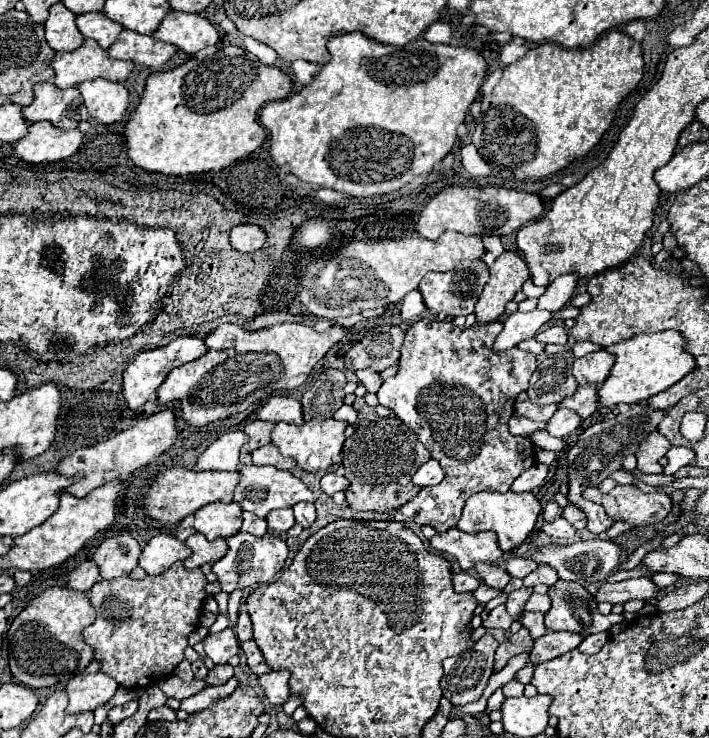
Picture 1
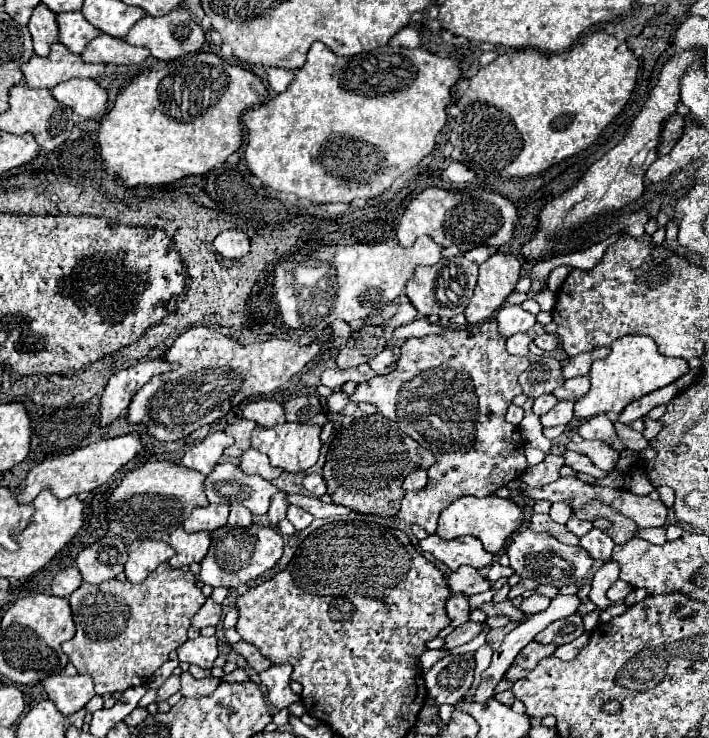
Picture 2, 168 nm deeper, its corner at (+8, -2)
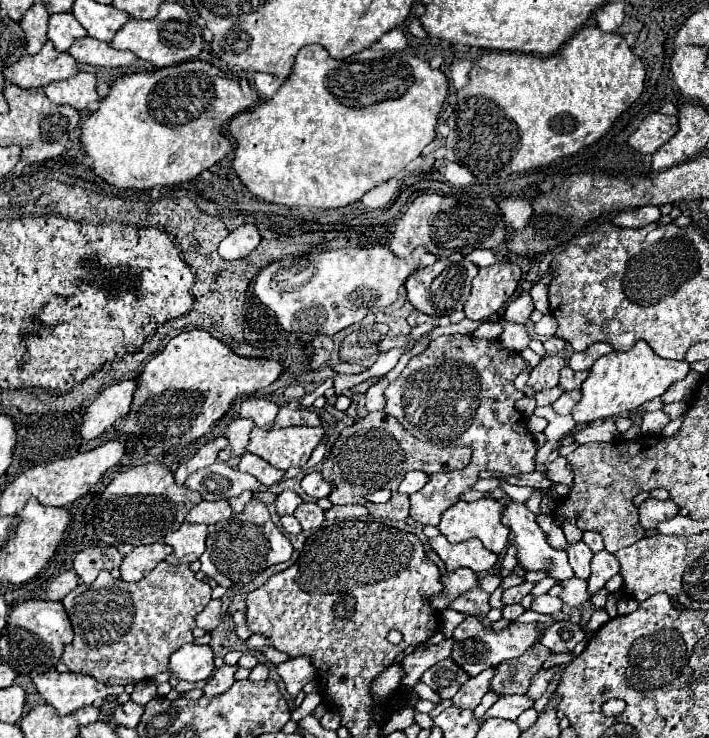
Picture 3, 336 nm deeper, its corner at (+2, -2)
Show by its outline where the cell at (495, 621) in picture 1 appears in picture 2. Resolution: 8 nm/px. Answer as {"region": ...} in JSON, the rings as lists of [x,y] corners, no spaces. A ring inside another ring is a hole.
{"region":[[[473,621],[465,623],[463,627],[457,627],[451,635],[445,637],[445,643],[443,643],[441,649],[455,649],[463,643],[469,643],[473,637],[477,637],[481,633],[483,627],[485,627],[485,623],[473,623]]]}

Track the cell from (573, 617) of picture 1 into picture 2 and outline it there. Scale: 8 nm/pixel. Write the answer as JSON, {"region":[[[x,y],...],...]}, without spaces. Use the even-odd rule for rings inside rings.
{"region":[[[575,613],[575,615],[567,617],[567,619],[557,619],[557,621],[553,621],[551,625],[547,625],[547,629],[543,629],[543,631],[535,637],[535,641],[545,643],[545,645],[547,645],[547,643],[553,643],[553,645],[561,647],[561,645],[571,643],[573,639],[581,637],[583,633],[585,633],[585,629],[583,629],[581,615]]]}

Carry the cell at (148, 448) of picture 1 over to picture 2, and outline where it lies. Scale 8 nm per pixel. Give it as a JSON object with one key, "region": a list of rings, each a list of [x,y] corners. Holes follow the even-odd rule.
{"region":[[[131,433],[131,435],[123,435],[123,437],[115,437],[115,439],[101,439],[97,443],[83,447],[83,449],[77,449],[69,455],[47,459],[43,463],[35,465],[25,475],[23,483],[19,485],[17,501],[19,503],[31,503],[43,489],[49,489],[59,499],[67,499],[71,495],[87,493],[87,491],[95,491],[99,485],[107,483],[109,477],[113,473],[117,473],[121,469],[121,465],[131,461],[141,449],[143,449],[143,445],[139,441],[139,433]]]}

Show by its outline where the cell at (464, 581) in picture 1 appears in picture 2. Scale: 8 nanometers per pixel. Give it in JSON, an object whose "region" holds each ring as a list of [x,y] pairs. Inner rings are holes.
{"region":[[[461,593],[459,595],[453,595],[447,599],[447,617],[451,619],[451,625],[453,627],[461,627],[469,621],[469,601],[467,597],[463,597]]]}

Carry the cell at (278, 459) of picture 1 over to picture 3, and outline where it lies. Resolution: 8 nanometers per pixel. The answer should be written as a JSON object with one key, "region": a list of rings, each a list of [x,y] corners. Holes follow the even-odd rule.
{"region":[[[243,453],[241,457],[241,463],[239,463],[239,471],[243,473],[249,473],[253,475],[259,483],[263,485],[273,485],[273,483],[279,483],[285,475],[285,471],[281,469],[273,469],[265,459],[261,459],[259,455],[253,455],[253,453]]]}

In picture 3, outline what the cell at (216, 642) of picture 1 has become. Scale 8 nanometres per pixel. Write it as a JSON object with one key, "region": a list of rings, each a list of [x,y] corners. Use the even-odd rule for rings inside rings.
{"region":[[[187,643],[171,657],[171,671],[185,681],[203,681],[213,671],[213,649],[209,645]]]}

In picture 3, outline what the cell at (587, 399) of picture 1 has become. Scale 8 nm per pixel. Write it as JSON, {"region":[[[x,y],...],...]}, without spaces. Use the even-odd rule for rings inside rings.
{"region":[[[569,365],[561,369],[561,381],[559,381],[559,387],[563,391],[575,391],[575,389],[581,389],[583,381],[589,377],[589,371],[573,371]]]}

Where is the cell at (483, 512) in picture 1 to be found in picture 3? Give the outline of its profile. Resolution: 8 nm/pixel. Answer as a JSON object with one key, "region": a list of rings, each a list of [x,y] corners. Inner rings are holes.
{"region":[[[479,499],[473,503],[467,501],[459,501],[455,505],[451,505],[443,515],[441,515],[441,523],[439,523],[439,531],[441,535],[447,537],[449,543],[461,543],[465,539],[481,539],[483,545],[493,551],[493,553],[501,553],[509,541],[509,527],[505,527],[501,523],[501,515],[503,515],[503,505],[497,499]]]}

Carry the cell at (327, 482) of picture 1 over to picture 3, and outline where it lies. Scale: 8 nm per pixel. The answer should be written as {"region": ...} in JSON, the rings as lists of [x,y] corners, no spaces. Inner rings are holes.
{"region":[[[311,471],[303,477],[301,481],[301,487],[307,495],[311,495],[313,499],[321,499],[321,497],[329,497],[331,493],[331,485],[323,481],[321,477],[321,471]]]}

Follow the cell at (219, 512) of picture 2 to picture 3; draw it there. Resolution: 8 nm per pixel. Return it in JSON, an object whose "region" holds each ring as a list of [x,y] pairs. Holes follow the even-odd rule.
{"region":[[[201,501],[189,511],[187,523],[205,523],[213,525],[217,521],[227,521],[233,515],[227,501]]]}

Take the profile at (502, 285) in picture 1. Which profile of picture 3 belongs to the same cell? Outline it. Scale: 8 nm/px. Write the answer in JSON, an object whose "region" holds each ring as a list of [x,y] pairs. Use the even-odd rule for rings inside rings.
{"region":[[[501,261],[481,267],[473,279],[471,297],[463,311],[471,321],[485,321],[497,313],[515,293],[521,279],[521,267],[513,261]]]}

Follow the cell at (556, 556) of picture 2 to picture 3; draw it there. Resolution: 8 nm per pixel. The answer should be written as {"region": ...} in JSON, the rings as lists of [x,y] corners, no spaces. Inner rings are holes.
{"region":[[[505,503],[505,511],[503,511],[503,523],[511,527],[513,531],[513,543],[517,547],[517,563],[525,569],[525,571],[545,571],[549,577],[553,577],[555,581],[567,581],[573,579],[575,573],[567,561],[567,553],[565,549],[553,549],[547,541],[547,535],[541,531],[541,527],[535,521],[535,515],[527,509],[527,505],[521,503]]]}

